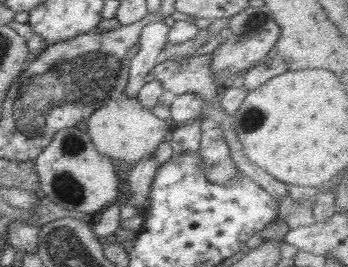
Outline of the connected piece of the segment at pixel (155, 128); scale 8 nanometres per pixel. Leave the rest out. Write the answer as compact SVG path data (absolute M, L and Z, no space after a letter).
M120 96L117 100L107 101L97 109L87 121L87 133L100 154L123 160L123 164L134 165L156 152L161 142L171 138L171 124L155 116L150 109L143 108L136 98Z

